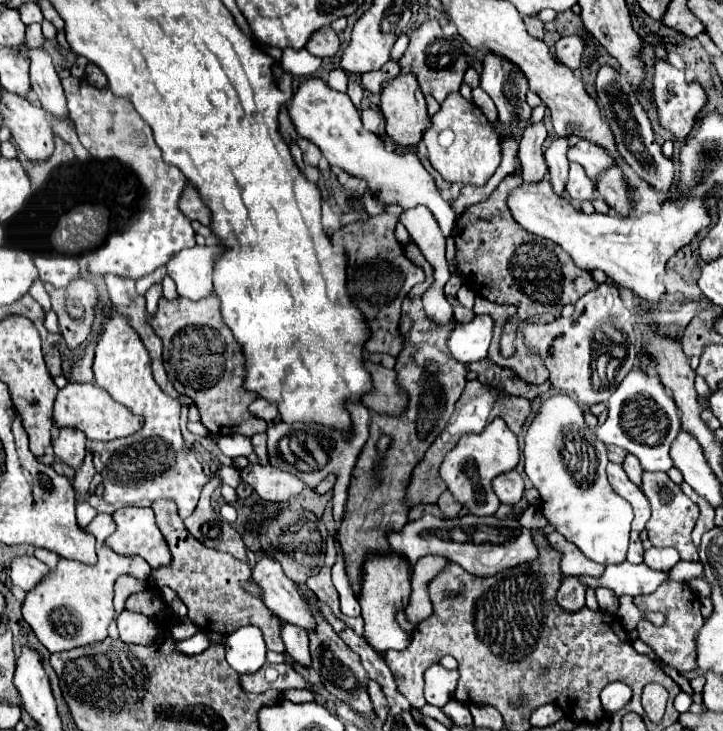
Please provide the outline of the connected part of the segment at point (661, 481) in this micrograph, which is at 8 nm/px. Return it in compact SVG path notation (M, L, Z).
M644 473L642 491L650 501L652 517L646 525L648 537L654 547L676 547L684 561L698 561L698 547L692 543L692 529L696 525L696 519L700 515L700 509L694 501L690 501L682 489L672 483L672 479L666 473Z

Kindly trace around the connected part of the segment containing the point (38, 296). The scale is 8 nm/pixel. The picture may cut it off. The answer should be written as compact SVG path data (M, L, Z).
M36 281L34 285L32 285L32 291L30 291L30 295L40 303L40 307L48 313L50 311L50 297L48 297L48 293L46 293L46 289L44 289L44 285L42 285L42 281Z

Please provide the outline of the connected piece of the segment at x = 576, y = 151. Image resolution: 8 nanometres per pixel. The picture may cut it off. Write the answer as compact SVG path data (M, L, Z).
M580 139L578 145L568 149L568 159L574 163L580 163L586 169L588 177L592 177L592 179L596 179L596 175L600 171L614 165L602 147L596 147L594 143L588 143L586 139Z

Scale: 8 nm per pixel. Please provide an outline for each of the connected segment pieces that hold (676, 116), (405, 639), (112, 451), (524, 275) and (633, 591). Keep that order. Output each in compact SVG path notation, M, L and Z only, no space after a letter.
M656 59L652 95L654 95L654 103L656 103L656 109L658 109L658 117L660 117L662 127L668 129L674 137L686 139L688 133L692 131L696 115L706 105L706 93L704 93L704 89L696 81L688 81L686 75L684 75L684 71L676 69L668 61Z
M380 555L380 559L372 559L368 563L368 571L364 571L364 595L360 595L360 607L362 617L366 623L364 639L370 643L376 651L388 651L388 649L406 649L410 645L410 633L406 633L396 623L396 613L408 605L410 599L410 575L408 567L400 563L400 559L392 559L392 555Z
M116 313L106 323L106 329L96 345L94 375L96 385L106 389L114 401L130 407L132 413L144 415L146 419L140 433L130 435L128 439L116 439L108 443L94 441L90 445L96 471L104 477L104 501L132 505L144 499L154 501L160 497L172 497L178 503L182 519L192 515L210 477L204 473L192 447L184 451L184 439L180 435L182 405L178 399L166 395L154 381L150 355L126 315Z
M508 175L499 183L498 189L482 203L476 203L458 217L454 227L456 239L456 261L462 275L470 281L488 281L488 285L472 285L486 299L500 305L514 305L518 319L528 319L538 313L552 311L560 317L560 311L568 303L576 303L584 293L592 291L600 283L594 281L590 271L574 265L574 261L562 251L560 245L552 243L548 251L542 247L528 245L528 233L510 217L506 201L513 189L522 184L522 178Z
M622 563L622 565L606 565L606 571L602 577L588 577L582 575L584 583L588 587L608 587L612 589L618 597L620 595L646 595L654 593L656 587L660 587L664 581L670 579L670 569L668 571L656 571L650 569L646 563L632 565L632 563Z

